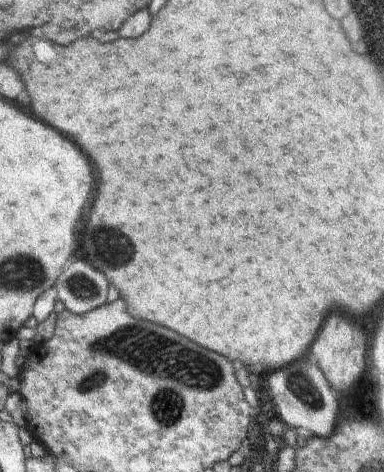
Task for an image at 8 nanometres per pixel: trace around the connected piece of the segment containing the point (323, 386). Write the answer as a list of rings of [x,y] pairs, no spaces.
[[[312,356],[298,358],[292,364],[274,370],[266,382],[274,404],[278,406],[277,415],[288,428],[316,437],[330,436],[337,420],[338,400],[316,359]]]

